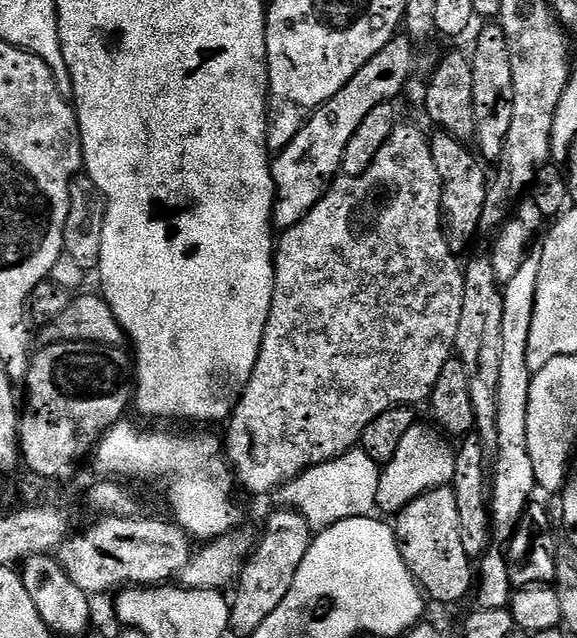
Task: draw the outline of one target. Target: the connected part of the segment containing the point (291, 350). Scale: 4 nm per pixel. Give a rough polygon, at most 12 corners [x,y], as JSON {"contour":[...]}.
{"contour":[[398,123],[280,233],[227,421],[261,496],[428,401],[465,273]]}

